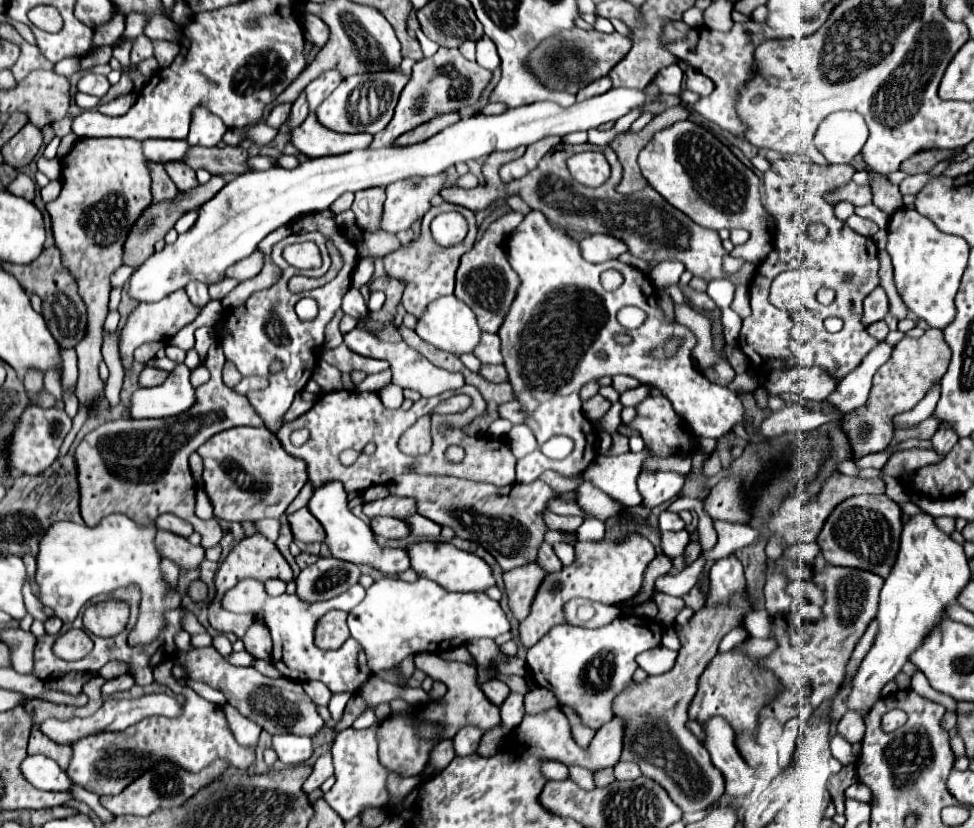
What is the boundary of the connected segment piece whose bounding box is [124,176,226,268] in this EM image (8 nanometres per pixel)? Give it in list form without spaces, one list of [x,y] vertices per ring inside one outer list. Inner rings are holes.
[[[212,176],[210,182],[200,184],[200,186],[196,186],[194,190],[180,192],[178,198],[174,198],[174,200],[170,200],[170,202],[152,204],[150,210],[146,210],[146,214],[142,214],[142,218],[138,218],[134,230],[130,230],[130,238],[126,240],[126,246],[124,246],[124,264],[132,266],[132,268],[138,268],[148,256],[154,254],[154,244],[156,244],[158,240],[162,240],[170,228],[174,228],[176,220],[178,220],[182,214],[186,214],[188,210],[198,210],[198,206],[202,206],[204,202],[208,202],[218,190],[222,190],[224,184],[226,184],[226,180],[224,180],[222,176]]]

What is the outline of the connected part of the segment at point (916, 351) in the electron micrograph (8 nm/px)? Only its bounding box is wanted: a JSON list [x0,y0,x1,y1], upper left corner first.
[844,328,950,458]

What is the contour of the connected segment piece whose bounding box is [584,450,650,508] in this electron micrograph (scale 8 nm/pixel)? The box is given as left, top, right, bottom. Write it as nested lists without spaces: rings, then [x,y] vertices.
[[[646,450],[638,454],[628,452],[620,456],[600,456],[584,470],[584,478],[588,478],[588,482],[606,492],[610,498],[622,502],[626,508],[634,508],[642,504],[636,478],[646,458],[650,458]]]

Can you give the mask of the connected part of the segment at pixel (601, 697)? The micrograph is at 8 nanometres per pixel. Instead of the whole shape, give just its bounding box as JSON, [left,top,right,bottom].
[526,618,660,730]

